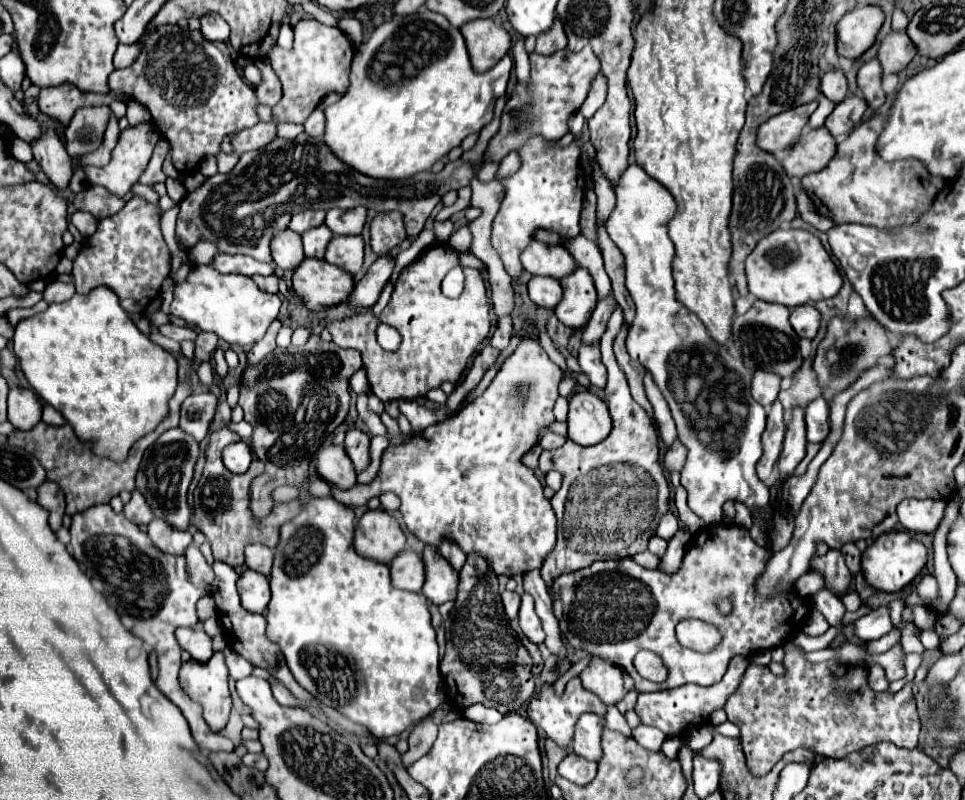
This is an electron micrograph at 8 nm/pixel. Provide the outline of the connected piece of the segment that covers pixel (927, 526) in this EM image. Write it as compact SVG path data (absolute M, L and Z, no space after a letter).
M903 499L897 507L899 523L911 533L935 533L943 519L945 501Z

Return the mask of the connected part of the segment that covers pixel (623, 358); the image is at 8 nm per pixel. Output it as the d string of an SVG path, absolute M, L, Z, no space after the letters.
M627 325L621 327L621 331L619 331L617 339L615 339L615 345L613 345L615 355L617 355L617 363L621 365L621 369L623 369L625 375L627 375L627 381L629 381L633 399L649 413L649 417L651 417L653 423L657 425L657 421L655 421L655 417L653 417L651 403L647 401L645 389L643 389L643 375L645 375L645 369L641 367L641 363L633 363L633 359L629 359L629 353L627 353L627 349L625 349L625 337L627 337L627 329L625 329L625 327L627 327Z

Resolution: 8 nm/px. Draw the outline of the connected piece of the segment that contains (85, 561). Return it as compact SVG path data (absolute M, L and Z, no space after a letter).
M93 505L77 515L71 523L71 555L81 565L81 569L93 581L93 587L105 597L117 599L127 615L133 617L131 633L141 637L159 655L159 691L175 703L191 727L191 735L201 751L233 751L231 741L223 735L215 735L203 715L201 707L191 701L179 687L177 675L181 669L181 647L175 639L177 627L193 627L199 623L195 603L207 591L199 591L187 581L185 557L167 555L159 551L147 533L143 533L135 523L131 523L123 513L115 513L111 505Z

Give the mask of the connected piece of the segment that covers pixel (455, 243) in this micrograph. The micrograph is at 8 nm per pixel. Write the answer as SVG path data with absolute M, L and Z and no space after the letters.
M469 225L459 227L459 229L451 235L449 245L455 247L457 251L469 251L469 249L471 249L471 229L469 229Z

